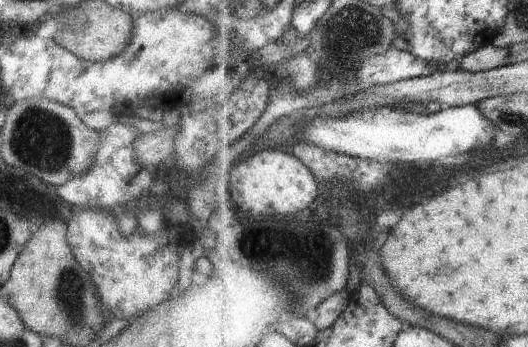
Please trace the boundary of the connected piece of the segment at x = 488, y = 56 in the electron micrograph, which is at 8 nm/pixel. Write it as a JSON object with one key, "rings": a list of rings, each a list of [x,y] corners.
{"rings":[[[490,43],[478,47],[462,60],[459,69],[473,72],[485,72],[511,63],[512,54],[507,47],[493,47]]]}

